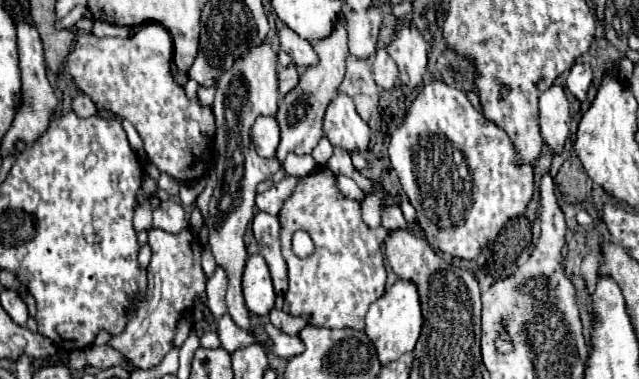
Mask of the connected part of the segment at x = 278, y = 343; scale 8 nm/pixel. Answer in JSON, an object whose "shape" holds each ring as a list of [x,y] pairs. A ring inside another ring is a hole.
{"shape":[[[268,323],[264,329],[266,329],[268,337],[272,339],[272,349],[270,349],[270,351],[272,351],[274,355],[290,359],[290,357],[296,357],[298,353],[304,351],[304,343],[302,343],[302,339],[300,339],[298,335],[288,335],[288,333],[276,329],[276,327],[270,325],[270,323]]]}

